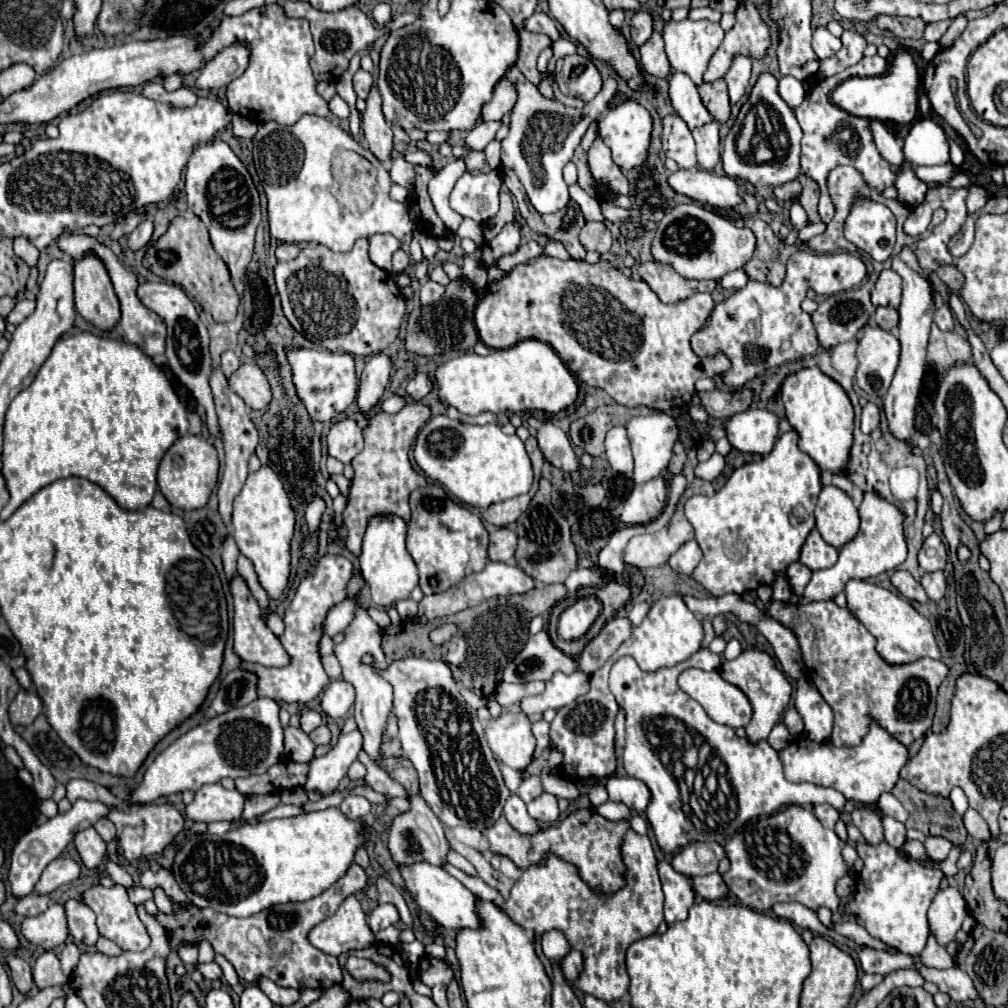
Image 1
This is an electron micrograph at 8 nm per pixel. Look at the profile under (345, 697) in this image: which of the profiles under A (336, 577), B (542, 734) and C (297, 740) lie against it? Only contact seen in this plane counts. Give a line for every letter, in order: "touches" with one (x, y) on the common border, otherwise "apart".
A: touches (324, 690)
B: apart
C: apart

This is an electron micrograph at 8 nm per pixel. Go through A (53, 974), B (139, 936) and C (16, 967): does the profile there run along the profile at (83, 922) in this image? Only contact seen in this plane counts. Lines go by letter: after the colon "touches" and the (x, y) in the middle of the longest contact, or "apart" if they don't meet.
A: apart
B: touches (93, 914)
C: apart

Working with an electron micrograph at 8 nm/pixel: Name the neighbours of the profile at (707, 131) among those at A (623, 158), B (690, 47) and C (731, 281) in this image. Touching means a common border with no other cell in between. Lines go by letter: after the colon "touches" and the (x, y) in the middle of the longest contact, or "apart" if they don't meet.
A: apart
B: apart
C: apart

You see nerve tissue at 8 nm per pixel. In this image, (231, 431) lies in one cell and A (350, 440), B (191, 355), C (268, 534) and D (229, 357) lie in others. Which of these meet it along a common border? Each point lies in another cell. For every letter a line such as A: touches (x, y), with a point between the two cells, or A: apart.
A: apart
B: touches (213, 403)
C: touches (235, 497)
D: touches (223, 373)

